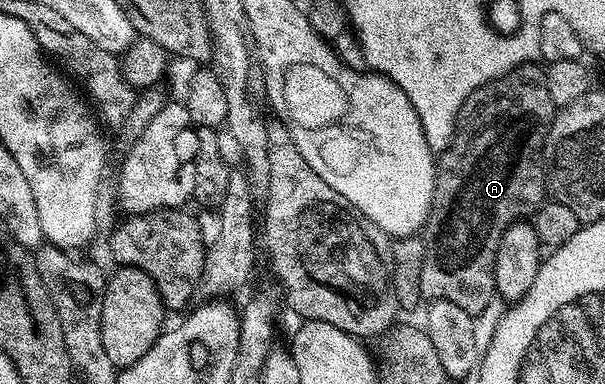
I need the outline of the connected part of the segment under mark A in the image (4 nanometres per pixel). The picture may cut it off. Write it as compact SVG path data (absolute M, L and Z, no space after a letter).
M540 63L520 64L518 68L503 74L498 80L492 80L476 88L467 98L467 102L463 102L461 112L457 116L457 129L453 135L453 140L447 146L447 150L436 157L437 177L435 178L435 190L433 191L433 205L429 211L429 217L425 219L423 229L425 257L423 258L423 274L421 275L421 294L426 301L446 300L447 302L455 302L455 306L460 306L461 309L467 310L470 316L477 318L480 317L480 312L492 300L495 300L495 254L499 250L499 242L503 238L503 234L511 225L518 223L522 218L528 217L530 213L540 208L547 200L543 153L545 141L548 140L549 131L553 125L554 115L555 106L551 102L551 94L547 91L545 68Z

